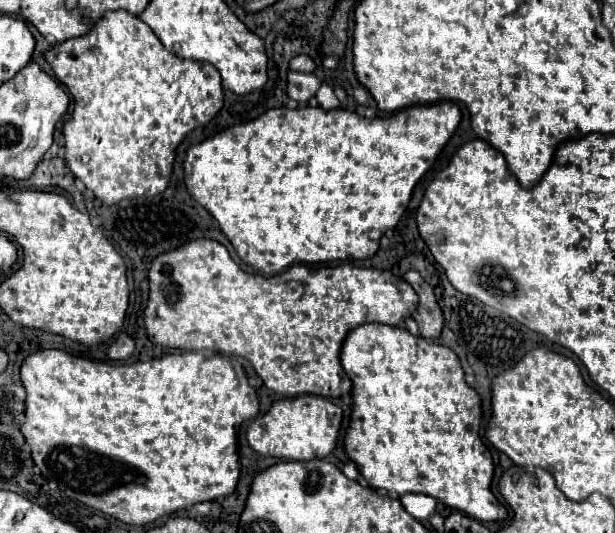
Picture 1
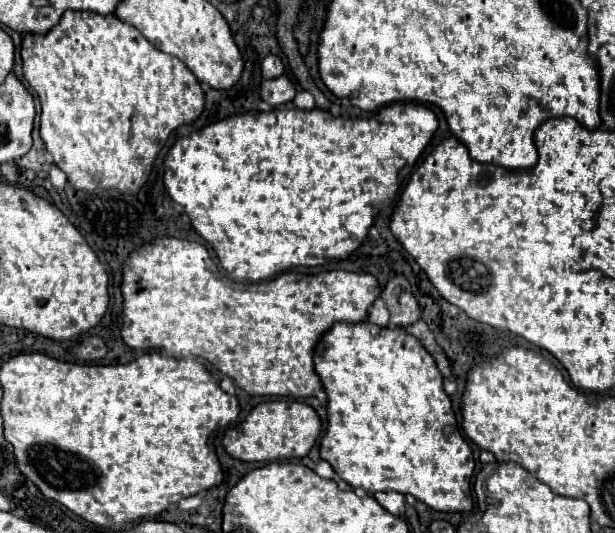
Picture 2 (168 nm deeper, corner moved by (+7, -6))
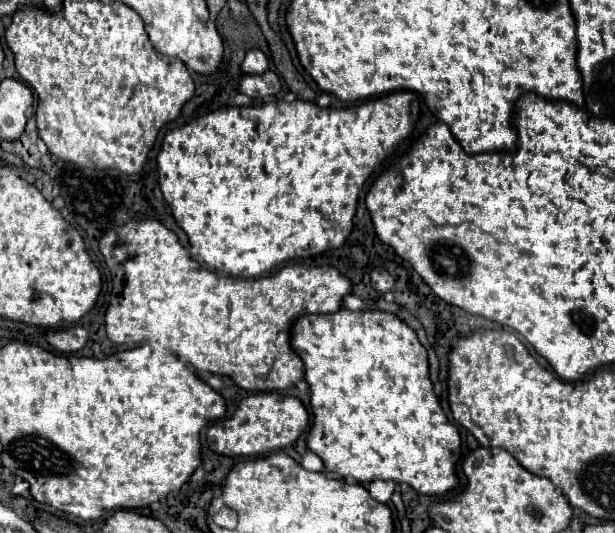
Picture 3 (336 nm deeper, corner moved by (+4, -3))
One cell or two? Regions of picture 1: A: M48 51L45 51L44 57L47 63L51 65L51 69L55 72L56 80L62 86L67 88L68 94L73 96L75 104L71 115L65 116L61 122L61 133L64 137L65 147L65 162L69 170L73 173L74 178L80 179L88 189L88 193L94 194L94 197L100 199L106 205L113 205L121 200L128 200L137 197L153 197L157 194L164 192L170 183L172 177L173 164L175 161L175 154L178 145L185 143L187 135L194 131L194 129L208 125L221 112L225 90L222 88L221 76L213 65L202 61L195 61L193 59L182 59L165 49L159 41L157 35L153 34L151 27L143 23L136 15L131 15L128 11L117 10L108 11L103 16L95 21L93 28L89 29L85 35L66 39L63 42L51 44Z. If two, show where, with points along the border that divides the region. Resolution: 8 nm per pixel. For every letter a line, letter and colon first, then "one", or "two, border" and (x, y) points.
A: one

